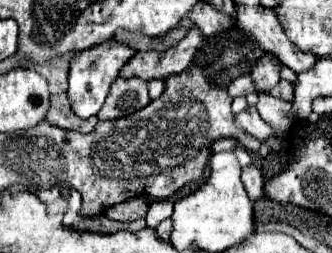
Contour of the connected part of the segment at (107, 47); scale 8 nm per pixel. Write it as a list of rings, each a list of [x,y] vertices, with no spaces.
[[[115,37],[105,41],[105,45],[93,45],[93,49],[85,49],[81,53],[75,53],[75,57],[69,63],[69,89],[67,97],[71,103],[71,109],[77,117],[89,119],[97,115],[101,105],[105,103],[105,97],[109,93],[109,85],[119,77],[121,67],[125,61],[133,57],[135,49],[127,43],[119,43]]]

